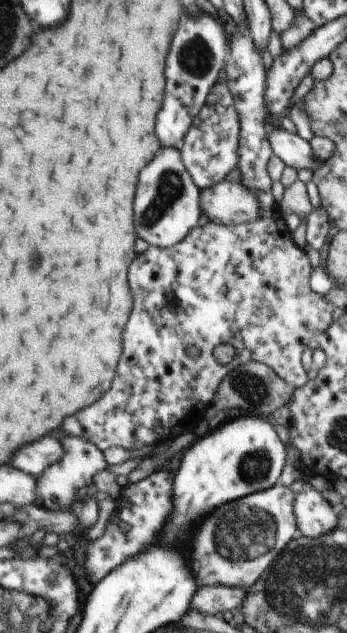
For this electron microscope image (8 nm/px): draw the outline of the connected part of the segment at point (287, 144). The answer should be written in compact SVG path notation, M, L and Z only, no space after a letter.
M275 129L269 130L267 132L267 136L275 156L278 156L287 166L292 166L296 168L296 170L303 170L303 168L309 168L309 170L315 171L319 167L321 167L325 161L321 159L316 159L314 155L312 146L310 145L310 141L303 140L298 133L293 134L289 133L286 130Z

